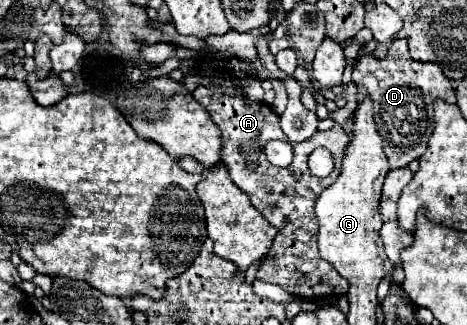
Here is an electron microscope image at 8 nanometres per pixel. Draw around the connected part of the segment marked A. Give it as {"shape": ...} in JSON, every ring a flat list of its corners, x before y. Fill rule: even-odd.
{"shape":[[196,88,192,92,196,102,204,106,204,110,212,116,212,122,220,128,222,150,220,160,226,166,230,178,238,188,242,188,256,210,278,230,270,254,262,260,262,266,256,274,258,280,278,284,296,296,306,300,322,300,332,296,342,296,348,290,348,282,334,270,332,264,320,258,316,240,318,240,318,220,314,216,314,204,318,196,328,188,338,176,344,158,344,150,348,146,350,136,344,128,335,124,328,132,316,132,312,138,292,144,294,146,294,162,286,168,276,168,266,160,264,146,270,140,286,140,280,130,280,118,272,112,272,108,264,102,252,102,246,96,226,96,220,88],[318,148,330,148,334,158,334,169,328,178,316,178,308,170,308,156]]}

